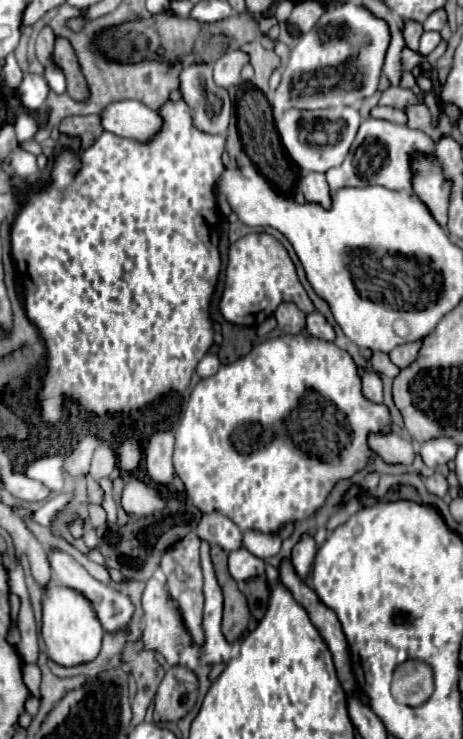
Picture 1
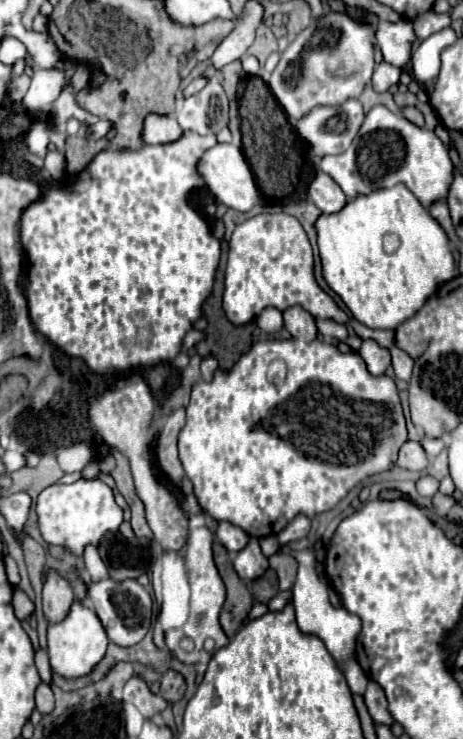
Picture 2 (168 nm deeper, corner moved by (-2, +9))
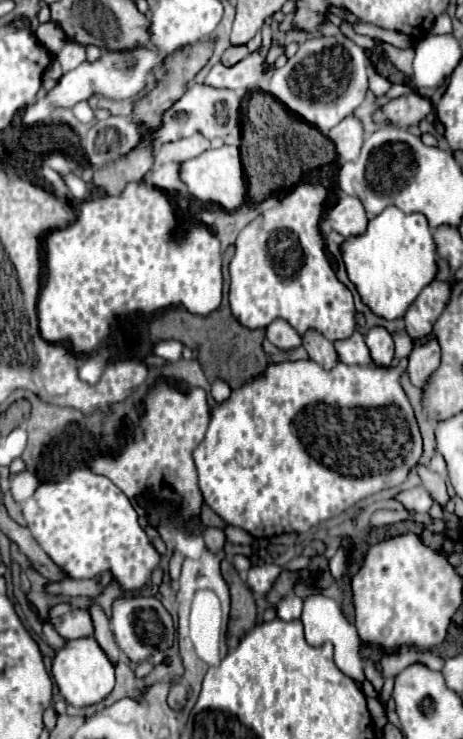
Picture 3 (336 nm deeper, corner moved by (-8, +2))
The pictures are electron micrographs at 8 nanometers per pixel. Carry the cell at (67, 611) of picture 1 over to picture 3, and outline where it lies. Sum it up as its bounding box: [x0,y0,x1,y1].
[53,637,115,707]

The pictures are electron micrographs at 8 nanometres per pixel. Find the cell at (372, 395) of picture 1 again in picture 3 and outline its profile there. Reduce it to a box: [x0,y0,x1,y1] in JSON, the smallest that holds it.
[365,327,395,367]

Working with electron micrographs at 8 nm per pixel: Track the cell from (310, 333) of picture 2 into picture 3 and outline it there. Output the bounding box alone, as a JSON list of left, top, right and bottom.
[303,331,339,369]

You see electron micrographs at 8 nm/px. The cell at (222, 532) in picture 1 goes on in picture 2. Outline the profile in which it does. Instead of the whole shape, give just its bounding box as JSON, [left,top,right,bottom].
[215,520,249,552]

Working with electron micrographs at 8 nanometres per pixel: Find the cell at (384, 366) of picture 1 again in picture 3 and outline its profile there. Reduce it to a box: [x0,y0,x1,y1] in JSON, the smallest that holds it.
[407,337,441,387]

